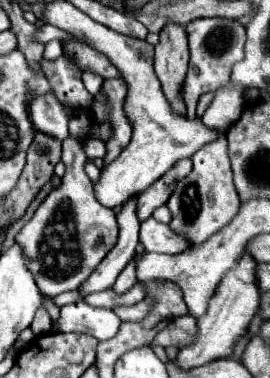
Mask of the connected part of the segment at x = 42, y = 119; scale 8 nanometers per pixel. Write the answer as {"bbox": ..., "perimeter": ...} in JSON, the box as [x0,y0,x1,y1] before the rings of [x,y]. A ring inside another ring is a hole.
{"bbox":[32,97,70,141],"perimeter":[[[38,97],[32,107],[32,123],[36,125],[38,133],[50,135],[58,141],[64,141],[70,133],[68,133],[68,117],[64,117],[64,109],[62,105],[52,97]]]}

